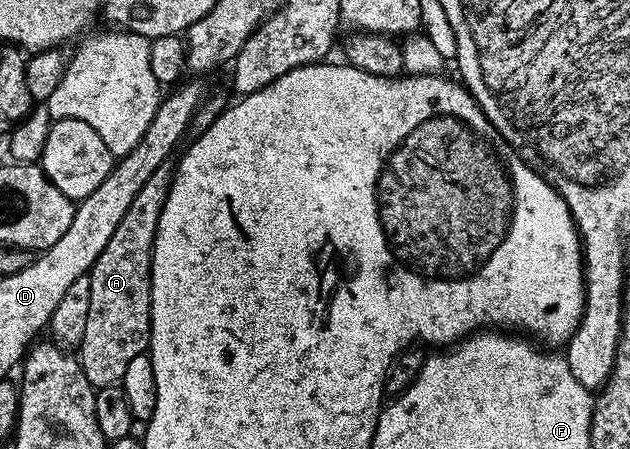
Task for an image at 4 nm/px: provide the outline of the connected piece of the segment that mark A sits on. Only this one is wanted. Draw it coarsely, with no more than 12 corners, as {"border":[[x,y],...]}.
{"border":[[159,165],[89,270],[79,348],[94,389],[149,350]]}

